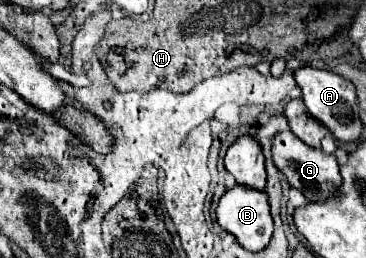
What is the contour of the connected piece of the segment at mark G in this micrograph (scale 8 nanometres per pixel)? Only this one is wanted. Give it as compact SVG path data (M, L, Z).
M279 132L273 136L273 164L287 176L289 184L303 192L307 200L325 200L331 196L333 188L339 186L341 174L337 166L337 158L333 154L325 154L321 150L315 150L301 142L295 134L291 132Z

